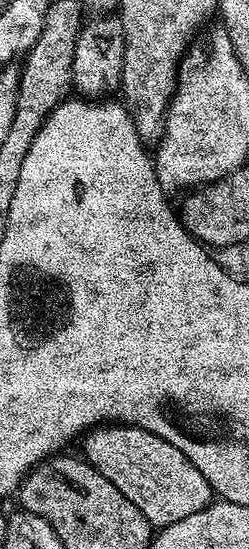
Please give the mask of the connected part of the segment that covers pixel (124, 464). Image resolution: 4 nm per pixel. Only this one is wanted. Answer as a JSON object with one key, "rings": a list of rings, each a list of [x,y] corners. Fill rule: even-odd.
{"rings":[[[111,423],[89,430],[81,438],[80,444],[82,444],[80,453],[85,462],[108,479],[129,502],[134,503],[154,527],[180,523],[180,519],[188,519],[188,515],[196,515],[196,511],[211,504],[212,490],[208,479],[204,479],[204,475],[196,471],[196,463],[192,463],[188,455],[184,455],[184,451],[177,449],[173,441],[167,439],[161,432]]]}

